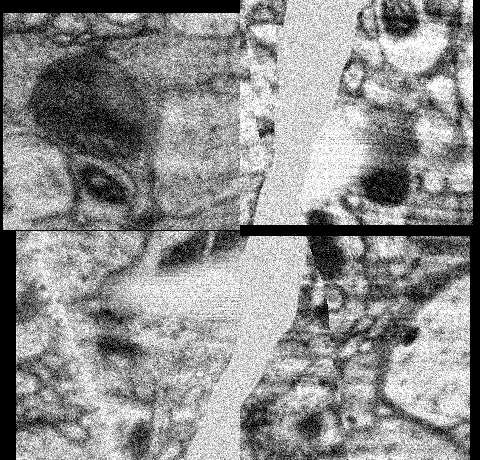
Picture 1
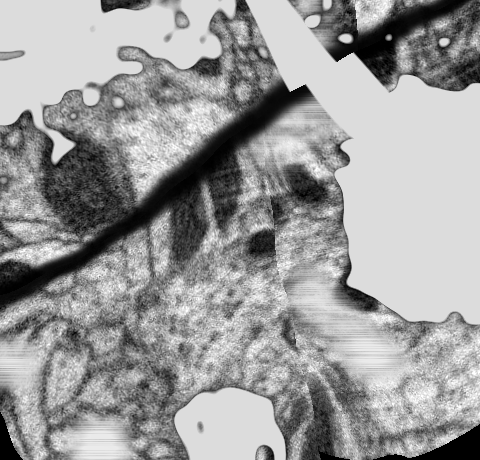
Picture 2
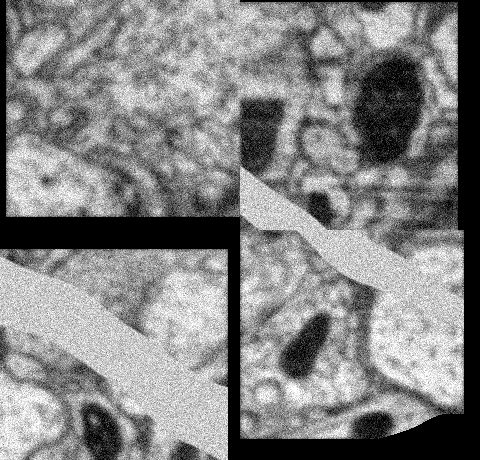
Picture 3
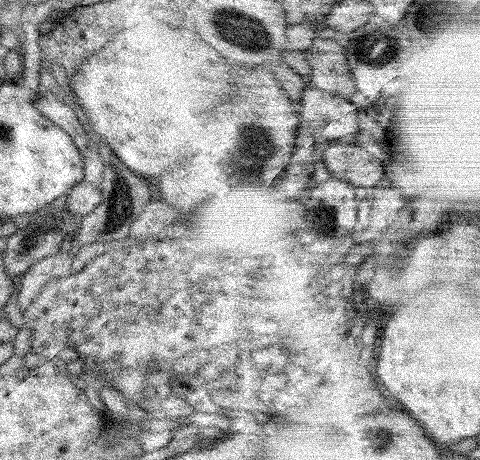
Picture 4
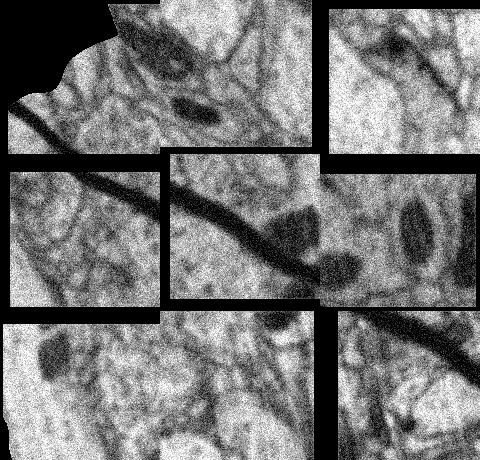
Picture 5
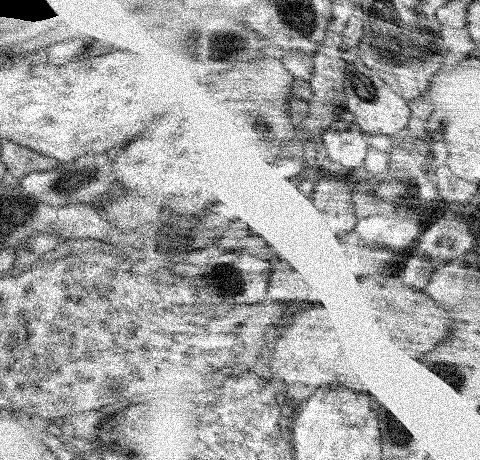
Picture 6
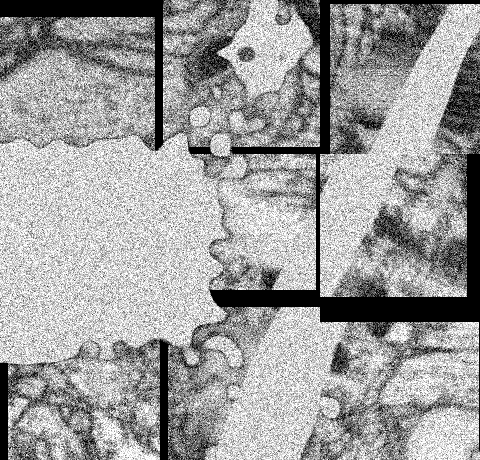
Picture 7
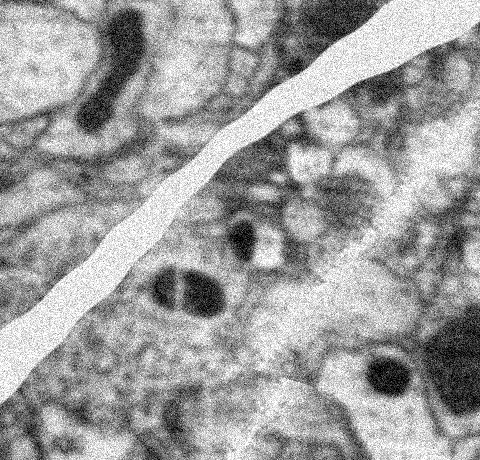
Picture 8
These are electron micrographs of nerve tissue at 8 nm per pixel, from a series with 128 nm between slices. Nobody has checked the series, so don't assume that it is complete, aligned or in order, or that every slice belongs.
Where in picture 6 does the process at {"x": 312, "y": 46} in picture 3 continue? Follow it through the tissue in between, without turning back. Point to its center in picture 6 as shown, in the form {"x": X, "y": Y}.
{"x": 347, "y": 140}

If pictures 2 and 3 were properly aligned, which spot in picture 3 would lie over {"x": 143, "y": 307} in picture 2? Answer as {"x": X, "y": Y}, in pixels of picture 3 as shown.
{"x": 144, "y": 4}

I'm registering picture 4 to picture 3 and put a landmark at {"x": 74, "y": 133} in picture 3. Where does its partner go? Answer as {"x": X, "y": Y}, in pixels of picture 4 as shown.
{"x": 80, "y": 363}

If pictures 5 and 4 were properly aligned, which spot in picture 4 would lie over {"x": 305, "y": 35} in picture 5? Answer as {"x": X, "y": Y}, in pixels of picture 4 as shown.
{"x": 64, "y": 72}

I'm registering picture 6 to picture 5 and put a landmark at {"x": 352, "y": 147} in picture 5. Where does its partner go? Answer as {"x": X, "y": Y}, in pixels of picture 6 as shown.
{"x": 128, "y": 119}

